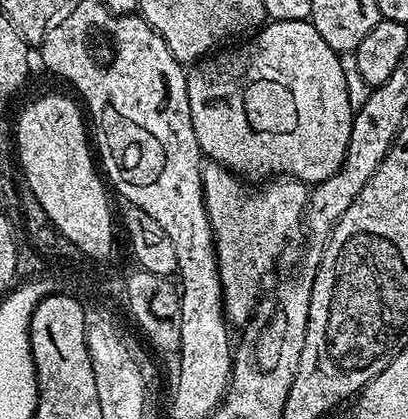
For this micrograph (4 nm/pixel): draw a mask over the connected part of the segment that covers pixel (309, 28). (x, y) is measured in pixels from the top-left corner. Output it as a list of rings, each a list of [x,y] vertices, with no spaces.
[[[271,20],[258,29],[257,35],[259,37],[256,40],[251,40],[248,44],[233,49],[232,52],[219,50],[208,55],[187,72],[189,110],[193,118],[193,134],[197,134],[199,150],[204,157],[210,158],[214,163],[222,164],[223,167],[230,168],[232,172],[242,174],[244,177],[267,176],[266,178],[271,178],[276,174],[286,174],[288,177],[303,181],[308,186],[317,185],[325,178],[337,174],[337,170],[345,158],[345,150],[349,146],[353,109],[349,102],[345,70],[341,70],[340,53],[332,50],[329,42],[325,42],[325,38],[321,38],[321,34],[317,34],[317,30],[307,20]]]

